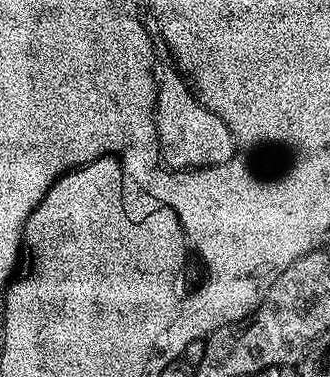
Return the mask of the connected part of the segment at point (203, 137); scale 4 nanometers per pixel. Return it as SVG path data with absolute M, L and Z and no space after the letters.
M173 72L173 74L161 73L158 78L158 85L156 87L156 135L160 141L160 156L163 165L169 170L204 170L208 166L221 166L222 163L229 162L238 149L237 139L230 132L227 121L225 121L220 114L215 114L206 109L204 105L200 103L199 97L194 93L191 85L176 72Z

